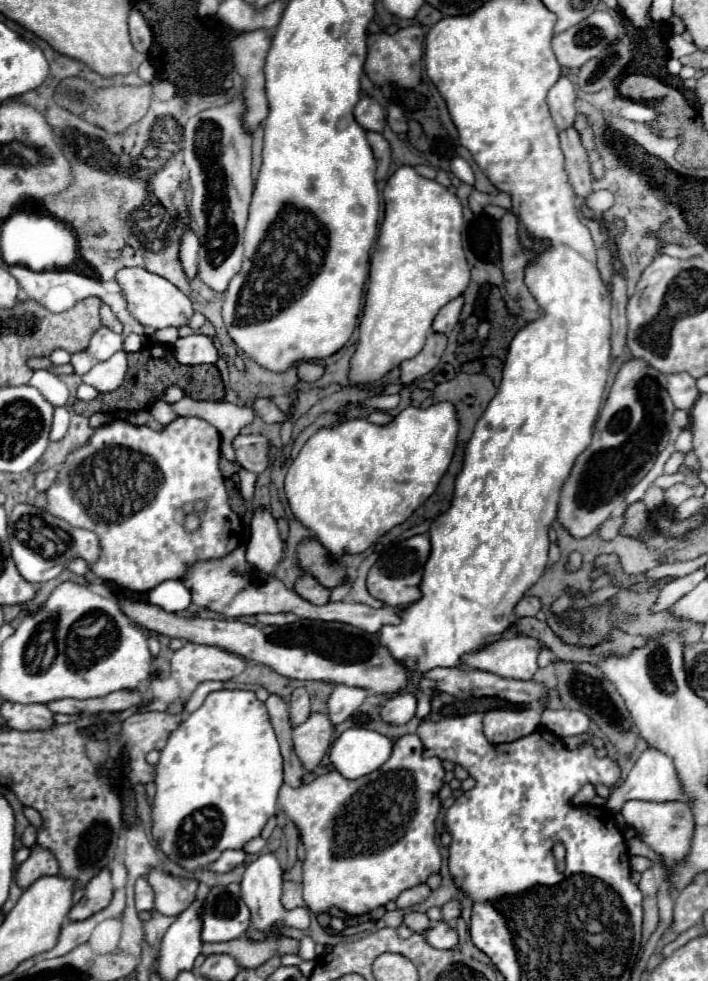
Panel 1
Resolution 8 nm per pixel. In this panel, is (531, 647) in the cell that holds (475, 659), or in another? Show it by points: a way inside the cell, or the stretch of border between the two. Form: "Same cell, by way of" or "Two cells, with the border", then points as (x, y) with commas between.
Same cell, by way of (503, 647)

